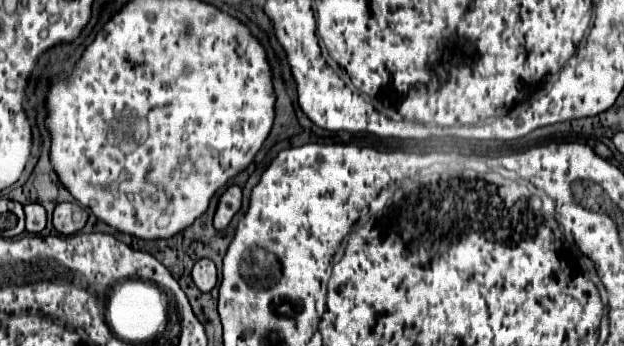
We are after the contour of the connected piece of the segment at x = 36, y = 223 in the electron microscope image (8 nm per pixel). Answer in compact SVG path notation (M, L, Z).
M27 204L25 216L27 216L27 232L31 234L39 234L47 224L47 212L41 204Z

